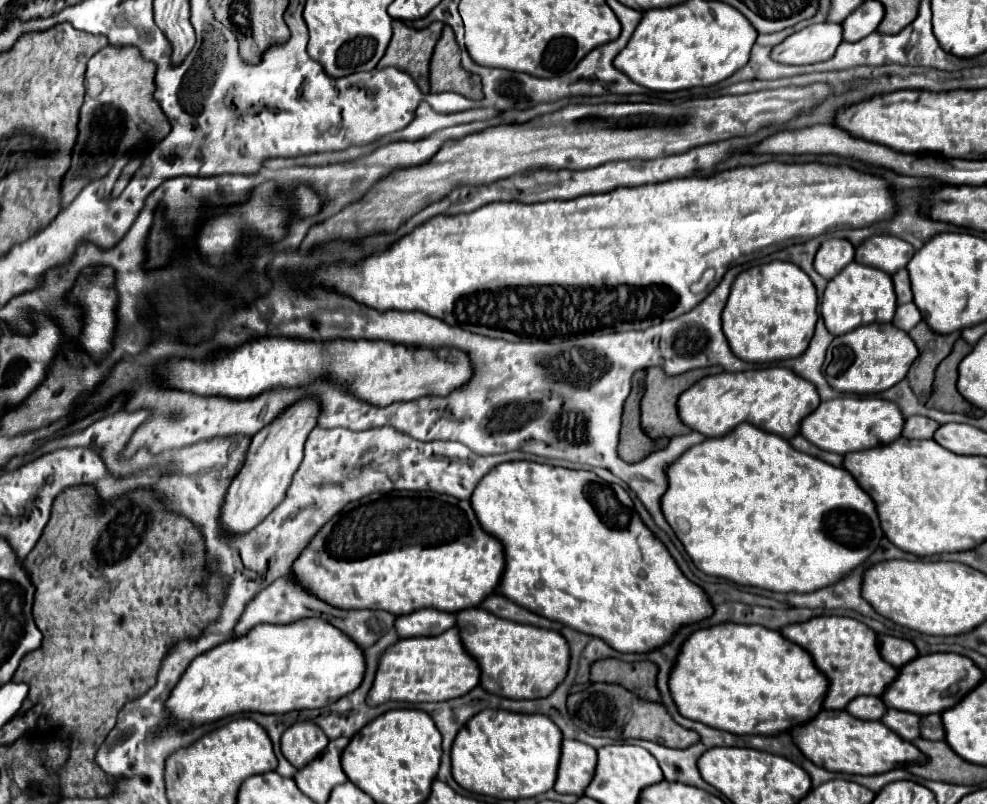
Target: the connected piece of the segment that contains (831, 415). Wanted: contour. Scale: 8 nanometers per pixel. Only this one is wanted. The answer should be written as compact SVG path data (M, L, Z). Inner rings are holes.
M843 396L843 398L821 402L819 408L803 420L801 436L805 436L811 444L819 446L821 450L845 456L849 452L891 444L901 436L903 424L905 424L905 416L899 412L899 406L895 402L883 398Z

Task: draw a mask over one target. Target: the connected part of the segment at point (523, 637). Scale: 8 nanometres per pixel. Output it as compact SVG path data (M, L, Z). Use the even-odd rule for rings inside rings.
M467 608L455 616L461 630L461 642L467 654L479 662L479 684L487 692L503 698L545 698L565 678L569 666L569 646L559 632L515 624L511 620L497 618L483 608ZM471 618L475 628L473 636L465 632L465 624L471 624Z

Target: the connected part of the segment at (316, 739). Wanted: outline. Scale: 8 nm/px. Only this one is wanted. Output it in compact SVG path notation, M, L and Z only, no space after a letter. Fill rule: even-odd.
M295 722L281 736L281 752L295 768L307 766L327 744L329 738L317 724L311 722Z

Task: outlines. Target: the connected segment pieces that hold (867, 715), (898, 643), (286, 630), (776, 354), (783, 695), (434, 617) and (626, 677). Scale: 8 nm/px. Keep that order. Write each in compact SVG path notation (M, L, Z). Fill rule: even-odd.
M857 696L857 700L851 700L845 710L861 720L879 720L887 708L877 696Z
M879 636L881 642L881 656L885 662L889 662L895 668L901 668L903 664L907 664L909 660L913 660L917 656L917 648L905 640L905 638L895 638L895 636Z
M305 618L285 626L261 624L249 630L241 638L227 640L211 648L209 652L199 654L189 664L179 684L171 690L171 696L167 698L167 712L171 712L171 720L177 718L181 722L179 728L197 728L241 712L285 714L291 710L323 708L333 700L339 700L341 696L353 692L361 684L363 672L365 672L363 650L329 622L317 618Z
M769 262L765 266L753 266L733 282L731 296L723 310L723 332L729 340L733 354L751 364L767 364L777 360L787 360L801 356L815 334L817 324L817 290L811 284L811 278L791 262Z
M723 622L723 624L717 624L717 626L711 626L711 628L701 628L701 630L695 630L685 642L683 642L683 648L679 650L679 660L675 660L675 672L671 672L671 698L675 700L675 706L679 708L679 714L681 716L687 716L689 720L697 720L697 722L703 722L711 728L719 728L719 730L727 730L727 732L733 732L733 734L779 734L779 732L787 732L791 726L797 726L797 724L805 724L807 720L815 718L817 712L821 710L823 706L823 698L825 698L825 692L827 692L827 678L817 672L815 664L811 662L811 656L809 652L805 652L801 646L789 642L787 638L781 636L781 632L771 632L769 628L759 628L759 624L735 624L735 622Z
M421 608L411 614L397 616L395 632L399 638L411 636L437 636L455 626L455 616L435 608Z
M603 658L591 664L591 682L621 684L635 696L659 702L659 690L655 686L657 666L649 660L643 662L623 662L617 658Z

